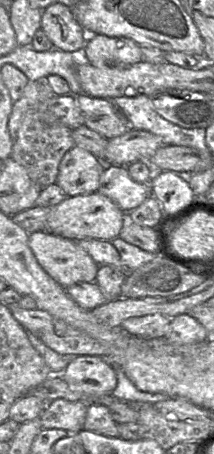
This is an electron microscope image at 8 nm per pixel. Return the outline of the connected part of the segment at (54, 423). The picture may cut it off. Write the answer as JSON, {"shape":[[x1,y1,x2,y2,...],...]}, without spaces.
{"shape":[[55,399,40,415,42,429,63,429,69,434,84,429,88,404,81,401]]}

